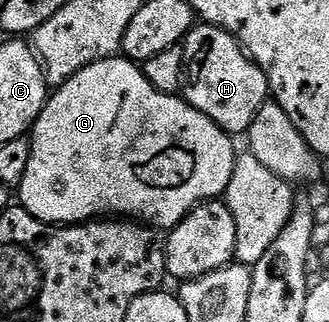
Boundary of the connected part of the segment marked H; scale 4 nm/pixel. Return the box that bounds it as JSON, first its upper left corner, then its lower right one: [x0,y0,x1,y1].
[183,23,270,134]

